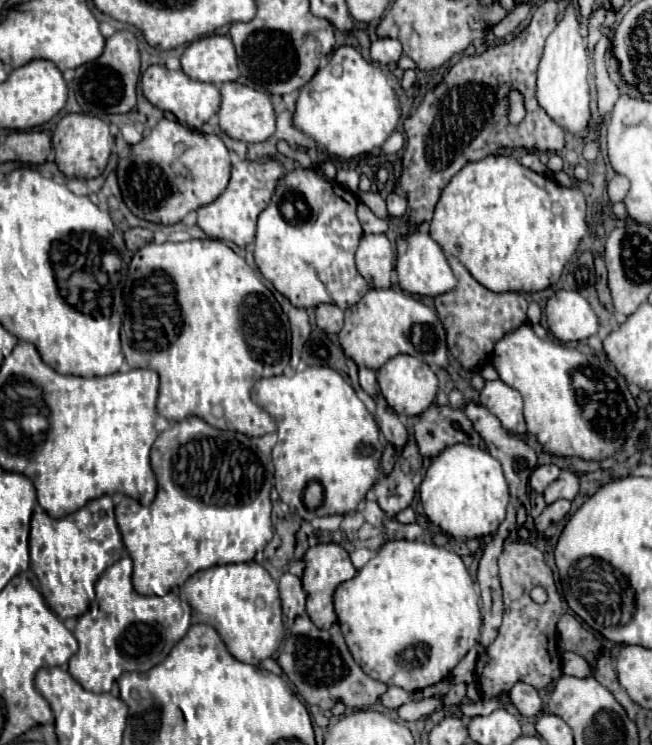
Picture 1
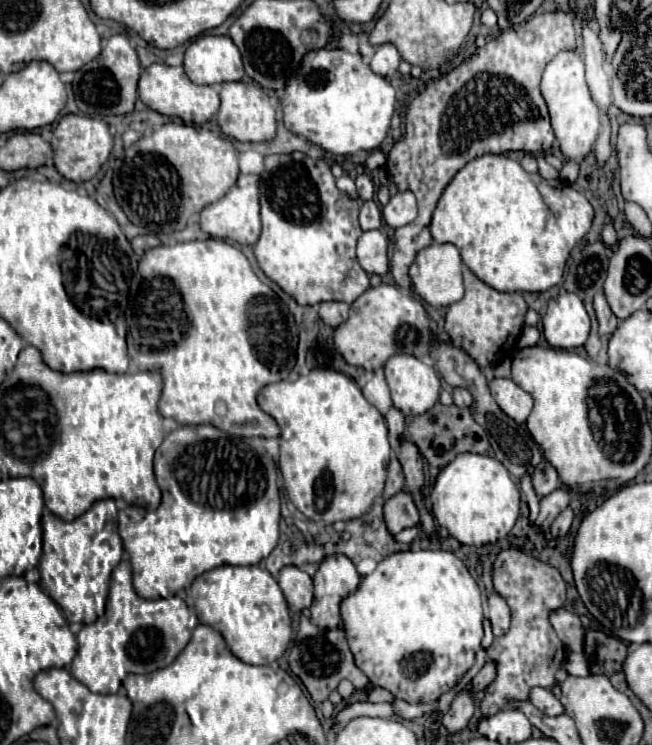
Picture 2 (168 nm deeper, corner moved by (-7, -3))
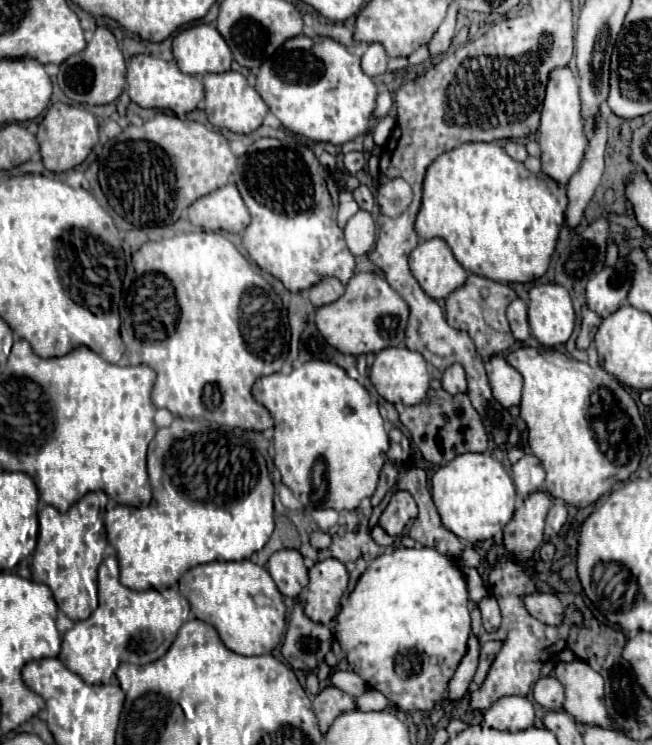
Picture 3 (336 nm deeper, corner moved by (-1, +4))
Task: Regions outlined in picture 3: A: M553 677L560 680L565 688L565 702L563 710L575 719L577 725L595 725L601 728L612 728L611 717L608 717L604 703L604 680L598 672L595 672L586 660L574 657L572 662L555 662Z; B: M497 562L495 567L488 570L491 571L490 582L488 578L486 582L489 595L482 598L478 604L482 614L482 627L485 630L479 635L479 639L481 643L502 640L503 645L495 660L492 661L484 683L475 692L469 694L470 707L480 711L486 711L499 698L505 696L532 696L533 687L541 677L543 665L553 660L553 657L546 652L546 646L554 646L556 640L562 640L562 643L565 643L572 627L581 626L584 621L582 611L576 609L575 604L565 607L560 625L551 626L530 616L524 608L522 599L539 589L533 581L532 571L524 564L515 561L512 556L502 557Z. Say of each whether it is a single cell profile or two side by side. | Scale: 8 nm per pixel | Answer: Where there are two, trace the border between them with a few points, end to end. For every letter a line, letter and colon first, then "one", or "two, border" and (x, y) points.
A: one
B: two, border (489, 595), (495, 599), (499, 607), (500, 623), (493, 631), (484, 632)

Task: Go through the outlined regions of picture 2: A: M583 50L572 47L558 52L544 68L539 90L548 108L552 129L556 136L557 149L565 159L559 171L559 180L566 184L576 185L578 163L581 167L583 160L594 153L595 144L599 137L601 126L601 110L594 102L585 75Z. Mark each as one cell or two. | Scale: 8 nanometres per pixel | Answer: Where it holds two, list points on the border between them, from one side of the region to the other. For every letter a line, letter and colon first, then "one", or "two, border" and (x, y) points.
A: one

